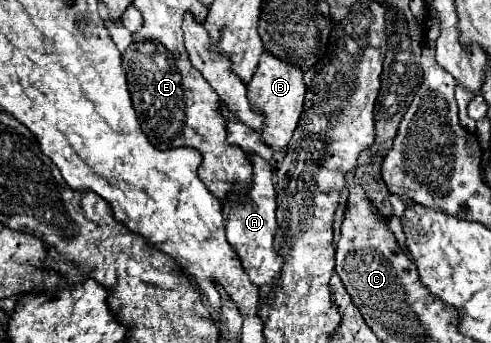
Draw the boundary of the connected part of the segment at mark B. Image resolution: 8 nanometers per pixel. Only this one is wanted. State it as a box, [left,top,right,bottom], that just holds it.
[247,53,305,151]

